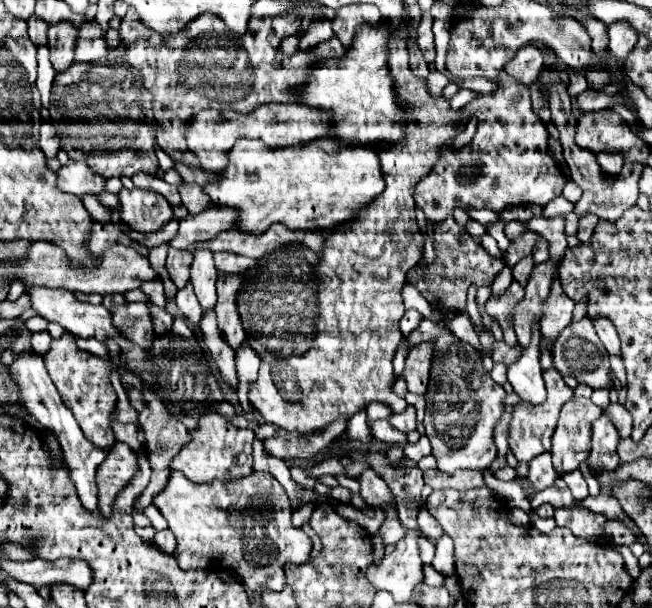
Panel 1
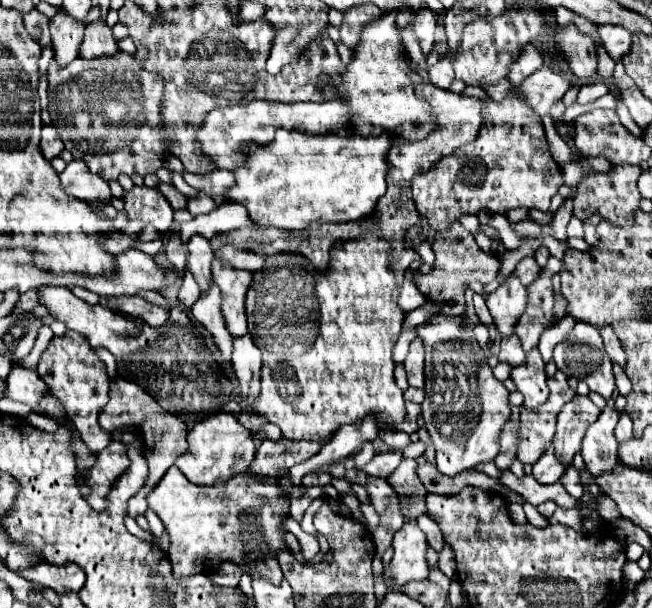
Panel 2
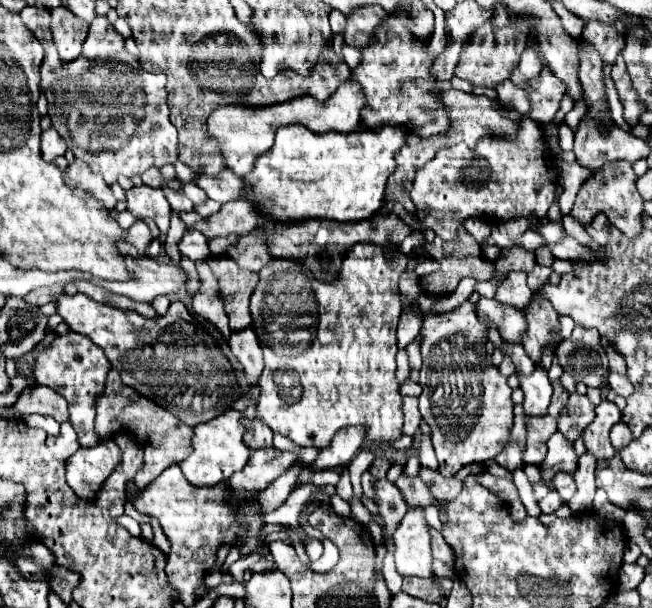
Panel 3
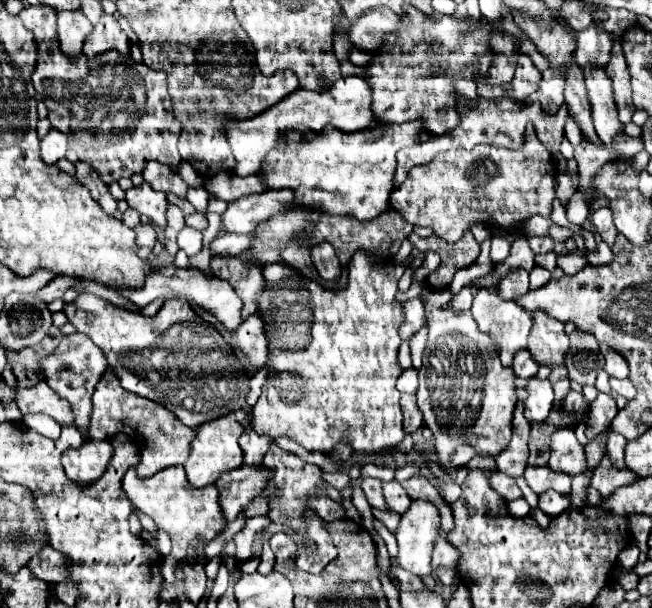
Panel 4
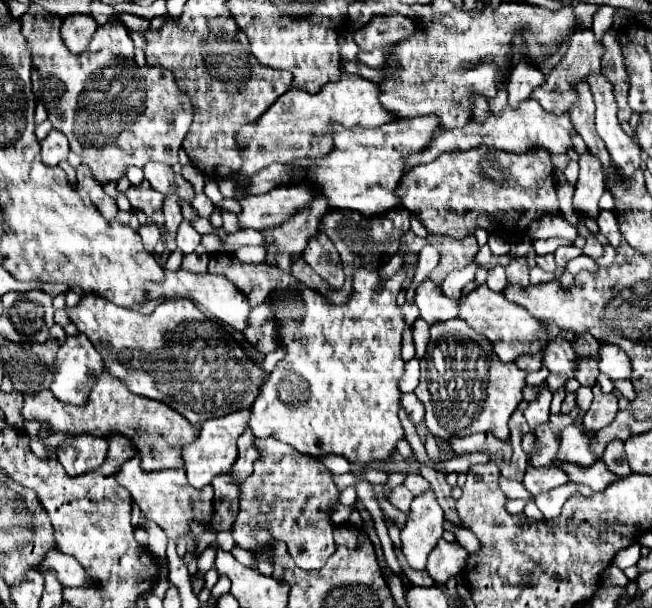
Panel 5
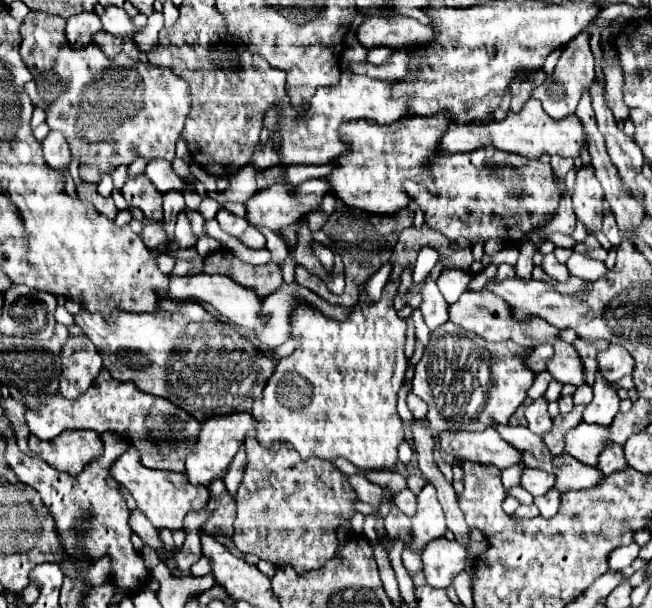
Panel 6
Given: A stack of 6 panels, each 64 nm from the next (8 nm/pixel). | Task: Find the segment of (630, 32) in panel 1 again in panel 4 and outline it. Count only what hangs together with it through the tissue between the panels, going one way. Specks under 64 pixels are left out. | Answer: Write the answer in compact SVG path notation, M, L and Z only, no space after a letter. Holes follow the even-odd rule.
M592 24L590 28L576 34L576 50L572 52L572 60L580 66L580 70L584 70L592 60L602 68L600 60L610 58L612 42L614 42L612 34L598 32Z

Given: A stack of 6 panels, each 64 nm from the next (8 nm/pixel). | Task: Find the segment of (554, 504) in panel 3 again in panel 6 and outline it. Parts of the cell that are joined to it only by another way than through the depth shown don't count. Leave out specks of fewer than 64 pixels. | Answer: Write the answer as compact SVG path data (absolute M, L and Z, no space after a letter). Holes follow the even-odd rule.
M550 488L544 496L534 498L534 504L538 506L544 518L552 518L558 512L558 500L560 500L560 492L556 488Z

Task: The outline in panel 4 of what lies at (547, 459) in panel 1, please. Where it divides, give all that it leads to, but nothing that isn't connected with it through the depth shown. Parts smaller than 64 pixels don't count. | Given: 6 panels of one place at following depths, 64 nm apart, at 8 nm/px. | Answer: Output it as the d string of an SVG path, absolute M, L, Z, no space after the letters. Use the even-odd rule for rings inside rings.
M560 428L552 436L552 456L548 466L552 470L568 472L568 474L580 474L586 470L586 452L582 444L578 442L572 428Z

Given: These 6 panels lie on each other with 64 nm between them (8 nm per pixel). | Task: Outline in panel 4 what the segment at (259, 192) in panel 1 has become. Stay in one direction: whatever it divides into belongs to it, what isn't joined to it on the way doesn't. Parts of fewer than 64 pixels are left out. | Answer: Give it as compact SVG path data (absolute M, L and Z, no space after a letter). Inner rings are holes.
M424 120L378 124L356 132L328 128L326 132L314 134L304 126L288 128L286 132L288 146L272 150L260 168L268 188L290 188L296 192L296 204L320 208L326 214L352 214L358 220L372 220L390 210L396 152L404 146L420 144ZM302 136L308 138L308 144L302 144Z

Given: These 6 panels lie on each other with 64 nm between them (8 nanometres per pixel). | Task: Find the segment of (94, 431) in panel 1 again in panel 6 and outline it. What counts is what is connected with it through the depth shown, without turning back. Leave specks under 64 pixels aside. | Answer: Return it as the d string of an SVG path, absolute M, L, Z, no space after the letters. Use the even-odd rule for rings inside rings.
M70 336L60 352L60 396L76 398L86 392L102 368L100 352L86 336Z

